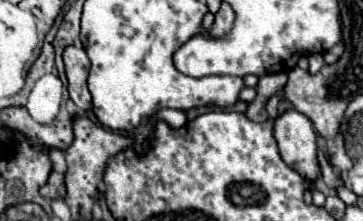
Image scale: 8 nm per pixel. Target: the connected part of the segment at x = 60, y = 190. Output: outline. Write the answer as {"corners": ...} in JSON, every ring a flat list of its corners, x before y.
{"corners":[[51,172,47,184,45,184,39,192,41,192,43,198,51,198,51,200,55,200,55,198,65,198,63,174,59,174,59,172]]}

